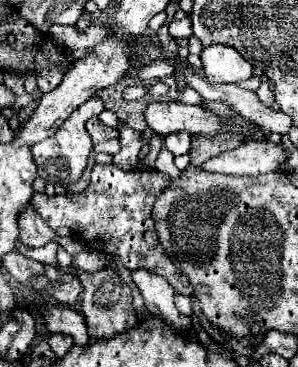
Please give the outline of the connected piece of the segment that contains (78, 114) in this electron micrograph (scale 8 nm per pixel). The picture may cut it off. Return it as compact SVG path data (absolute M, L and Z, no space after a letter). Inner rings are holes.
M89 98L85 104L81 104L61 126L59 130L43 140L43 142L37 142L33 148L31 148L31 154L33 154L33 160L37 164L37 172L39 176L45 180L45 182L51 182L55 186L67 186L67 184L73 184L81 178L83 170L85 170L85 164L87 164L87 158L89 158L89 152L91 152L91 136L85 128L85 122L97 114L101 114L105 110L103 106L103 100L101 98Z

